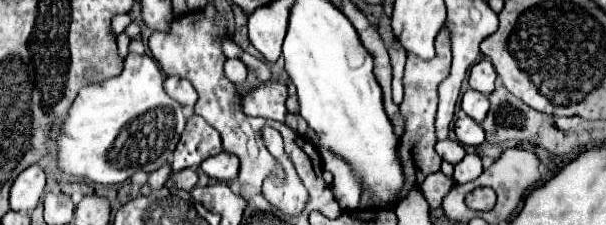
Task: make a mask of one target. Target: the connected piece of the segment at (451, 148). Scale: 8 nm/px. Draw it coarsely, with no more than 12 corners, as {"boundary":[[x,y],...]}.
{"boundary":[[437,141],[435,151],[449,163],[459,163],[465,149],[459,141]]}

